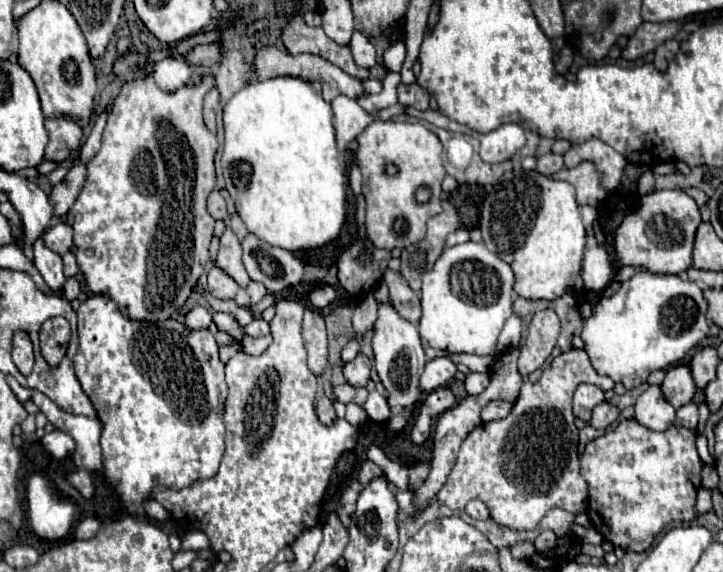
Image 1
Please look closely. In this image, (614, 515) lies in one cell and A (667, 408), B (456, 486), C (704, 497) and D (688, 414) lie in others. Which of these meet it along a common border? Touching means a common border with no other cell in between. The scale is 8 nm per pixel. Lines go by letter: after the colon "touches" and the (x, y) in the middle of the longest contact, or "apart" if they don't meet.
A: touches (651, 429)
B: touches (585, 482)
C: touches (695, 501)
D: touches (685, 427)

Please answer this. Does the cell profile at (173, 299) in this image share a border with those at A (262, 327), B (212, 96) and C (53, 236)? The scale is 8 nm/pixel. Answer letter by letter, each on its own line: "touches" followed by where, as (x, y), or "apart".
A: apart
B: touches (202, 110)
C: touches (73, 231)

